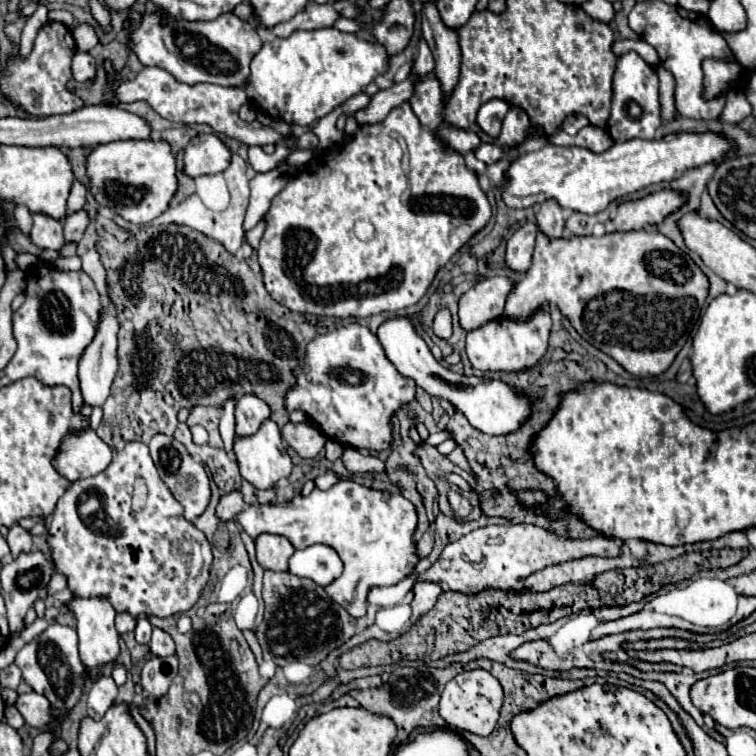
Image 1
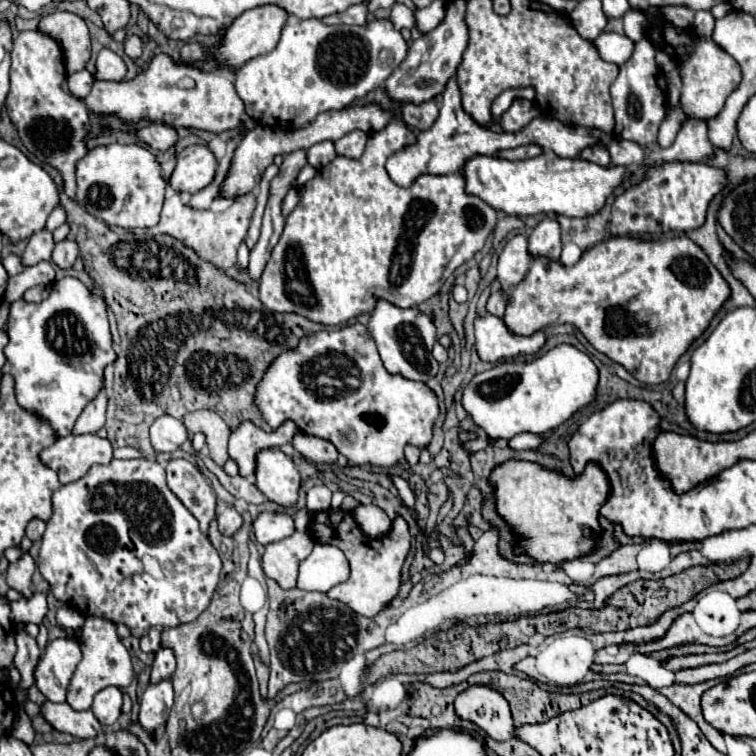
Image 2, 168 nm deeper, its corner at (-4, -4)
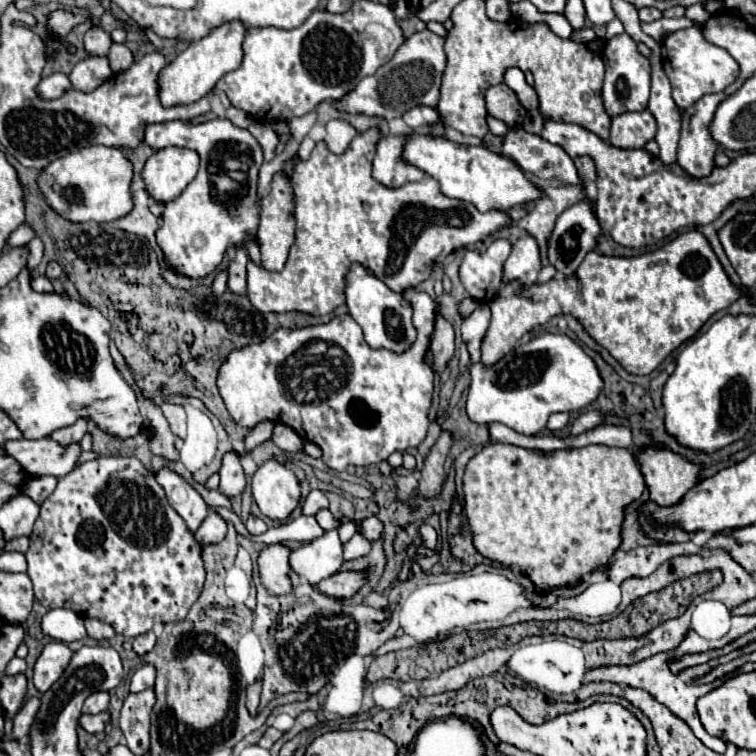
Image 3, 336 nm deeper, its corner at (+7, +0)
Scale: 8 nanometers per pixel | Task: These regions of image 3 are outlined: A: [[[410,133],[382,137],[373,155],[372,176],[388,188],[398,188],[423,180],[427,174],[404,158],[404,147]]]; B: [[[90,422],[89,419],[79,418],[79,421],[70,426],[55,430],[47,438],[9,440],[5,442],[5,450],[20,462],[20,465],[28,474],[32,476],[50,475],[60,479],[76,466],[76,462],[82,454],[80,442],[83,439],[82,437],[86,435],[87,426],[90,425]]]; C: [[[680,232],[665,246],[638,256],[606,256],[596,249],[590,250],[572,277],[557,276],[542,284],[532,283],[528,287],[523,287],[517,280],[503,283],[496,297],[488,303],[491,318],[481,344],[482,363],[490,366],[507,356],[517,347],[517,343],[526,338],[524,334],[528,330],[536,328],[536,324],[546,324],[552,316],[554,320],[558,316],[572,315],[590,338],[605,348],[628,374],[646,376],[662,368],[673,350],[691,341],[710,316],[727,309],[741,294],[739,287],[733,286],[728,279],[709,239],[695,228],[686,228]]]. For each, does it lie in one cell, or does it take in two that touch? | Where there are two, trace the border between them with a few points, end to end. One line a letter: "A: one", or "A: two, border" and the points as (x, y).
A: one
B: two, border (49, 437), (61, 444), (74, 441), (79, 443)
C: one

